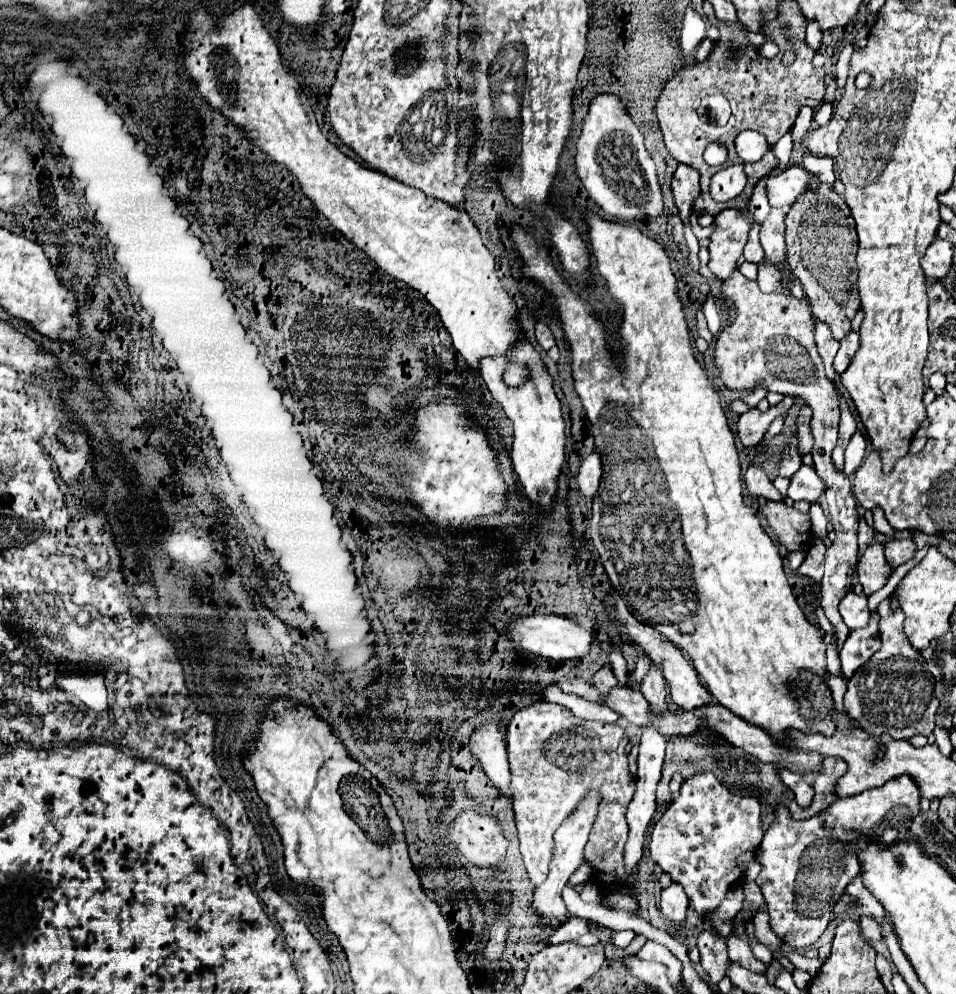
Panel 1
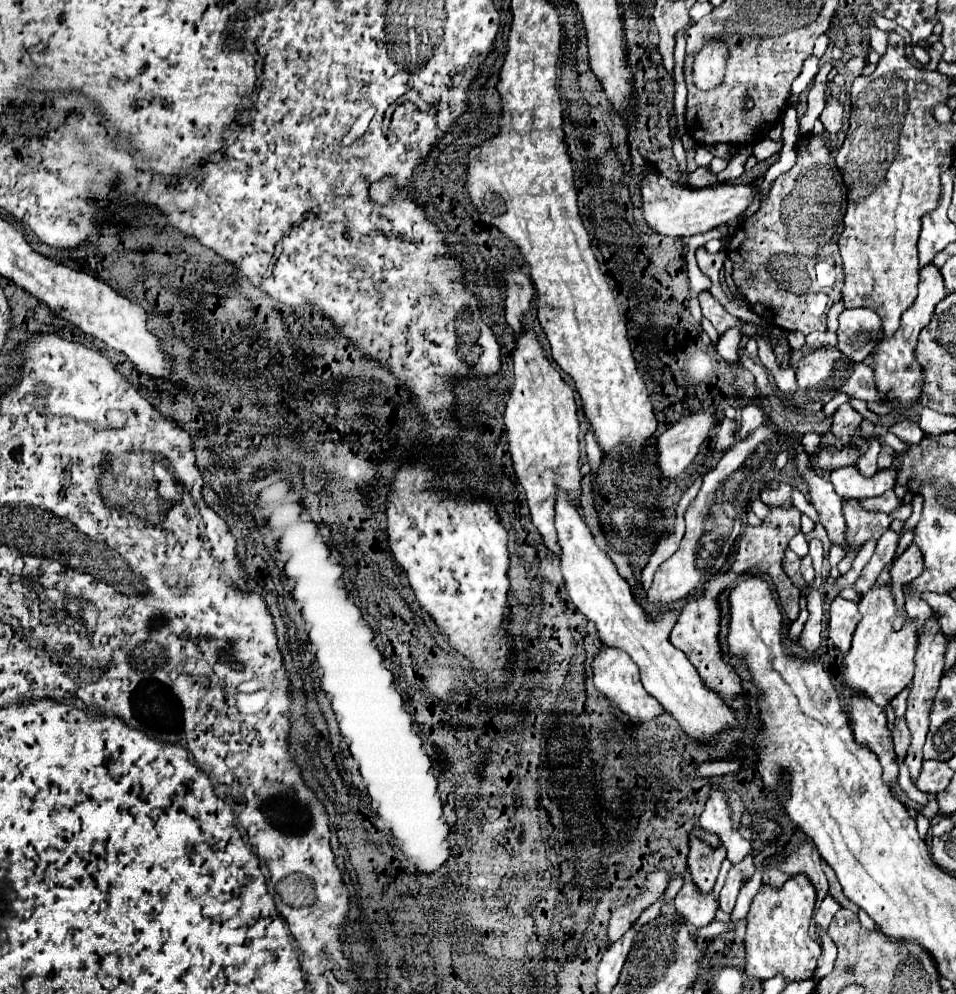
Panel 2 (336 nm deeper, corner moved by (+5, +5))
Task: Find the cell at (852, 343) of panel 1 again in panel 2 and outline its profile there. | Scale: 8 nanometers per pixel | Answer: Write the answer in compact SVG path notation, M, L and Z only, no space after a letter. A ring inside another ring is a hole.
M851 308L839 314L839 350L851 360L865 360L877 346L881 318L871 308Z

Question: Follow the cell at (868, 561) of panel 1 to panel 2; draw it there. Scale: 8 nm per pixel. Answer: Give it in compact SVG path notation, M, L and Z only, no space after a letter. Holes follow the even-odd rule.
M847 500L843 502L843 516L847 522L847 536L851 536L851 552L847 552L847 558L837 564L841 574L847 574L857 550L855 544L865 544L867 540L877 540L895 519L906 521L912 514L912 504L901 505L891 514L881 512L869 512L861 506L859 500Z

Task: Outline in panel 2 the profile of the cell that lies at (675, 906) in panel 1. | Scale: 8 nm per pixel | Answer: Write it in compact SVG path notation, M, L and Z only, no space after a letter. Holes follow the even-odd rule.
M685 882L675 898L675 908L683 918L701 928L715 920L715 912L719 910L719 902L715 900L713 892L701 892L693 882Z

